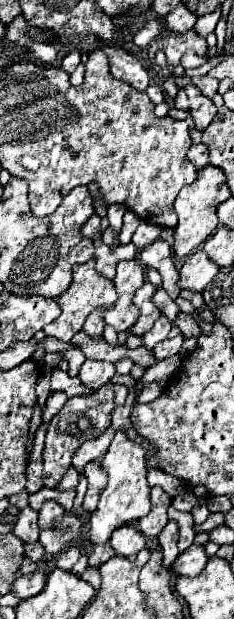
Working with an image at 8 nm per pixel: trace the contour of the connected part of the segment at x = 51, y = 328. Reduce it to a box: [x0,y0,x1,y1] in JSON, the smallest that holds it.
[44,259,118,343]

